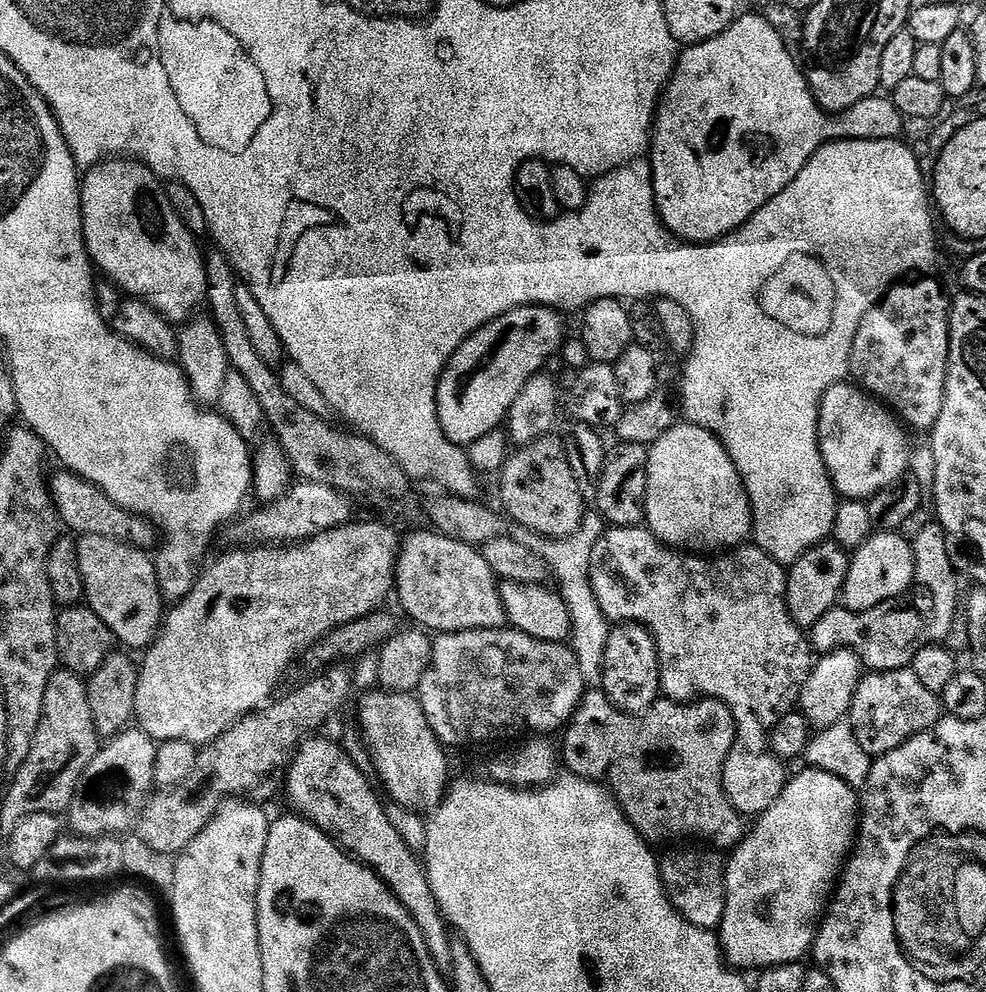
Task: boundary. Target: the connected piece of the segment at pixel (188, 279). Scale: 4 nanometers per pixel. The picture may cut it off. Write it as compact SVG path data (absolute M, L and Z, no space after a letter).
M108 158L97 164L96 167L87 169L80 186L80 213L84 219L84 246L88 250L88 259L92 261L95 271L99 275L101 272L110 283L117 284L124 291L123 295L125 297L133 300L145 300L154 310L158 310L164 317L172 321L173 324L180 326L197 315L196 307L199 304L201 307L208 295L206 270L204 269L205 253L203 251L200 252L195 238L192 237L191 230L180 221L180 216L176 213L176 208L172 205L171 198L164 193L163 186L165 187L161 177L150 171L144 164L132 158Z

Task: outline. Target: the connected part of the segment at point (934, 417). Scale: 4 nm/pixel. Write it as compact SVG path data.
M924 278L913 279L916 280L913 284L897 283L888 289L880 303L871 305L865 311L864 317L856 325L848 367L851 379L891 408L909 429L917 428L928 434L938 422L938 414L942 414L948 373L950 300L944 297L944 288L938 281L920 279Z

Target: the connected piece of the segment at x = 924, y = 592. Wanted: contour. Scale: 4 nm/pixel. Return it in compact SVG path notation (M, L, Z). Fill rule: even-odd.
M939 522L924 524L917 530L916 537L911 537L910 543L916 559L916 578L910 592L912 604L896 609L892 609L891 603L879 604L865 612L855 613L848 618L852 620L836 620L832 624L833 634L844 639L843 647L855 650L860 655L863 667L872 672L896 672L900 668L908 668L918 650L931 644L944 644L956 624L957 569L954 567L954 557L948 551L948 535L944 533L944 527Z

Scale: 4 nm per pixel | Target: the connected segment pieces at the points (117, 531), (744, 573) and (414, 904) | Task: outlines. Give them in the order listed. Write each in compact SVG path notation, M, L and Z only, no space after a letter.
M60 470L50 480L52 502L56 505L56 513L60 516L61 525L65 529L73 528L73 533L80 536L101 536L111 540L122 540L134 548L152 550L158 540L158 529L151 520L143 516L133 516L125 508L112 503L110 497L101 488L96 488L88 480L83 480L74 472Z
M612 526L603 533L593 547L588 577L605 619L616 624L645 625L652 633L652 637L656 639L656 649L660 652L660 690L667 699L691 702L697 698L711 698L722 701L731 710L732 716L736 720L736 741L724 763L724 789L734 810L745 818L758 818L763 812L770 810L770 806L774 804L778 794L782 794L786 783L786 775L784 776L786 764L773 751L772 732L775 731L781 718L787 716L799 705L800 692L804 689L804 683L810 678L814 663L812 648L808 645L807 638L804 637L807 636L805 629L799 628L792 621L791 614L788 613L788 602L784 599L788 589L788 573L785 565L780 564L772 556L766 555L762 549L755 546L741 546L731 554L705 558L700 554L685 554L683 551L663 544L654 533L648 531L647 527L620 528Z
M312 736L305 740L287 770L286 792L288 788L291 811L323 830L345 852L368 865L388 885L388 891L395 894L414 922L418 922L418 930L422 930L437 968L441 973L451 973L454 940L448 937L450 925L438 906L438 898L434 898L427 867L390 822L386 804L380 801L381 793L376 793L368 785L366 772L354 764L335 739L322 737Z

